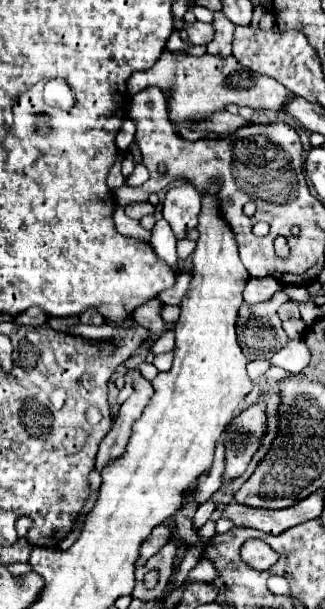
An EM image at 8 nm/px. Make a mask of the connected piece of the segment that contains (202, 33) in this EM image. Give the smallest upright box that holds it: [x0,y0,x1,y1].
[184,23,214,45]

